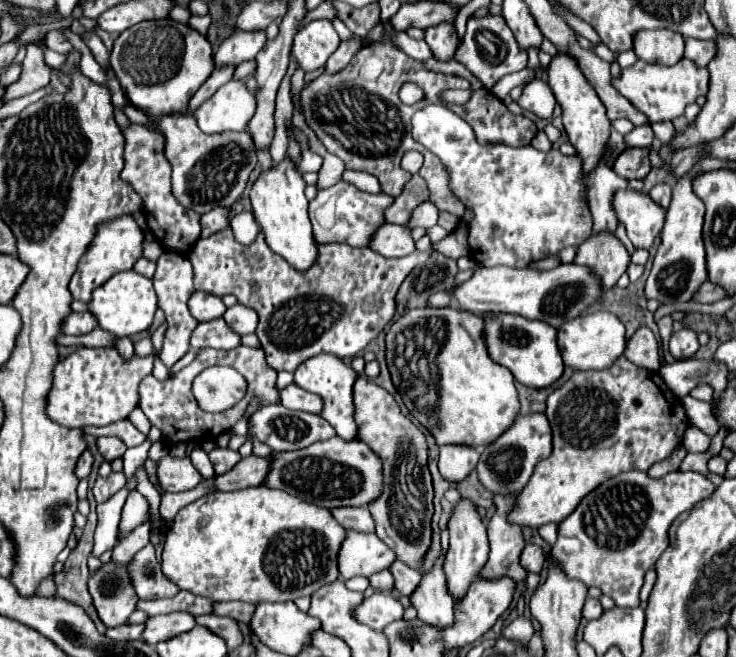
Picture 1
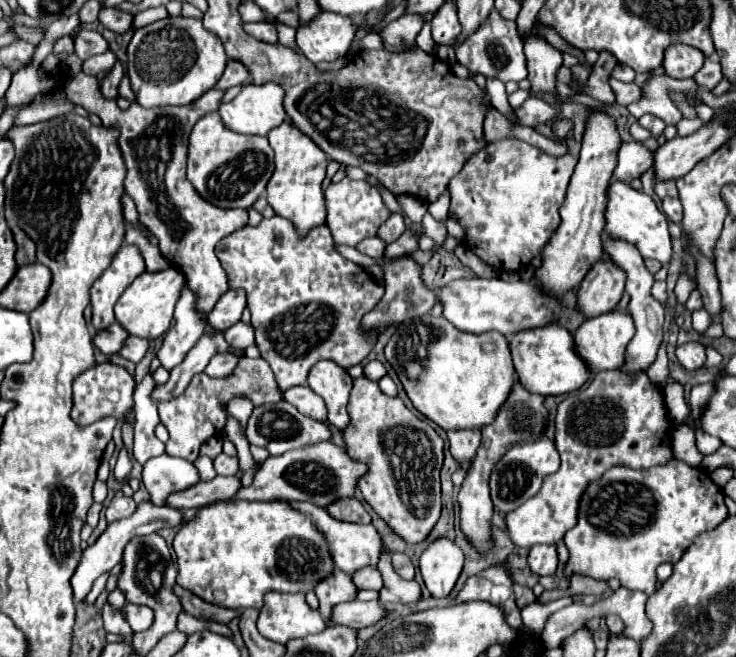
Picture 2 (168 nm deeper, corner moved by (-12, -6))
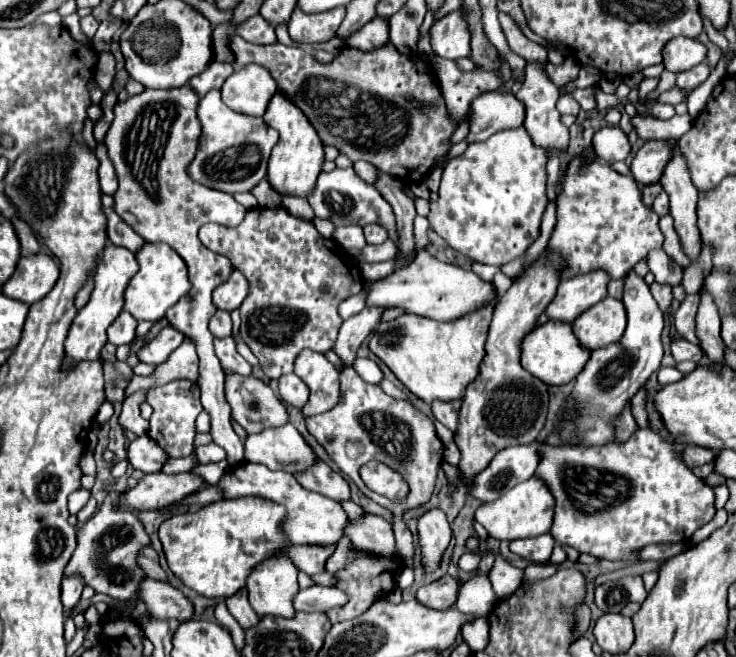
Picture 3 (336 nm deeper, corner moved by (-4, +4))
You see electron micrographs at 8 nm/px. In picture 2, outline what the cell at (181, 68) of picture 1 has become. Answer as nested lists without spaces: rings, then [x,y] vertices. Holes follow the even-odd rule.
[[[168,16],[164,20],[156,20],[144,28],[134,30],[134,36],[128,44],[128,76],[132,82],[132,90],[136,92],[136,102],[150,106],[184,106],[200,98],[206,90],[214,88],[216,80],[220,80],[226,68],[228,56],[224,46],[216,34],[204,30],[202,20],[184,18],[184,16]]]

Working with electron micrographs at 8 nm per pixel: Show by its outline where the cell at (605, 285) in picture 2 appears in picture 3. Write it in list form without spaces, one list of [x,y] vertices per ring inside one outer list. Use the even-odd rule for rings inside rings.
[[[604,270],[562,280],[554,300],[546,308],[548,318],[572,324],[578,314],[608,296],[608,282],[610,276],[604,274]]]

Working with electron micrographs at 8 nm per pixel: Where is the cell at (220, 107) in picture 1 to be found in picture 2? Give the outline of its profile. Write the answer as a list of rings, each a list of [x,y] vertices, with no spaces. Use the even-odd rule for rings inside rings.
[[[276,82],[266,84],[244,84],[240,94],[220,106],[224,124],[240,134],[268,136],[268,132],[286,120],[282,108],[284,90]]]

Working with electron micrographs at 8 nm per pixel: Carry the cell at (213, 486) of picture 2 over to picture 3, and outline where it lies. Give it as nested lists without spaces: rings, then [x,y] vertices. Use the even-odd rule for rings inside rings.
[[[194,472],[184,474],[148,474],[134,488],[122,494],[122,508],[128,510],[160,510],[184,500],[204,486],[204,478]]]

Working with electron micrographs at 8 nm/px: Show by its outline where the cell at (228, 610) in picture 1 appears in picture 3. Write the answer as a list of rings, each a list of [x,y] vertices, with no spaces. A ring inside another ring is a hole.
[[[146,548],[144,552],[140,552],[140,566],[144,566],[144,572],[148,572],[148,576],[152,576],[154,580],[168,582],[166,572],[158,564],[158,554],[154,552],[154,548]]]

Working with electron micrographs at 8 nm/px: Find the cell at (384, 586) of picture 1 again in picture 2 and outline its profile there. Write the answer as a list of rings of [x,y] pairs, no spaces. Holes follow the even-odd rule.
[[[364,566],[364,570],[356,570],[352,574],[352,582],[356,582],[356,588],[370,588],[370,590],[380,590],[382,588],[382,576],[378,568],[374,566]]]

